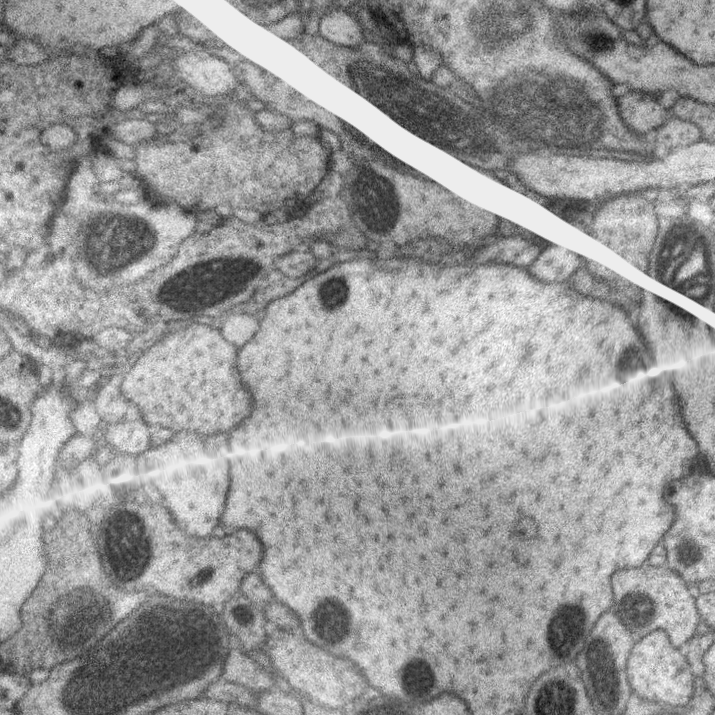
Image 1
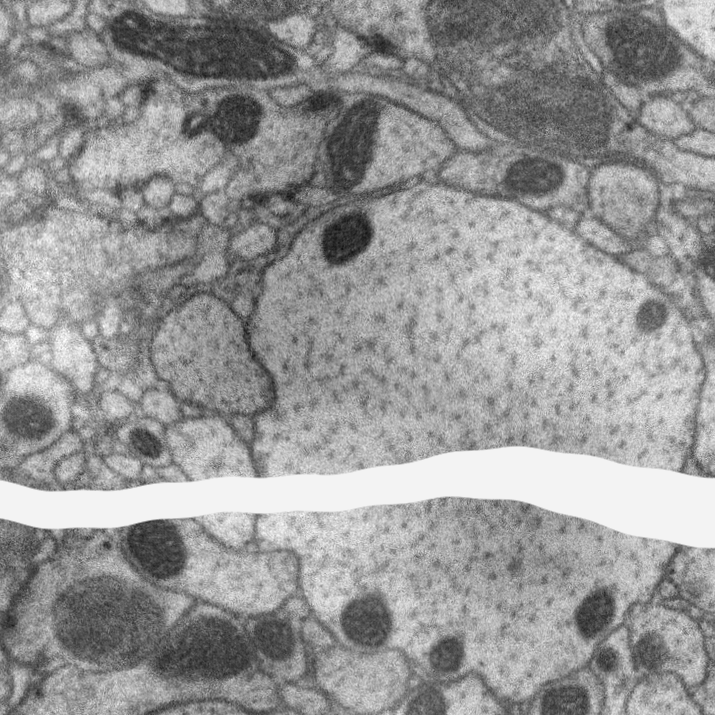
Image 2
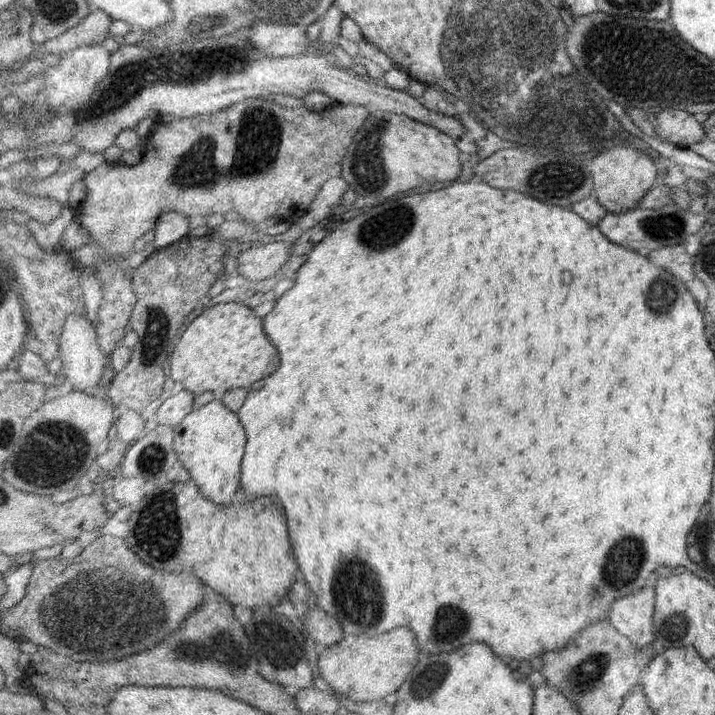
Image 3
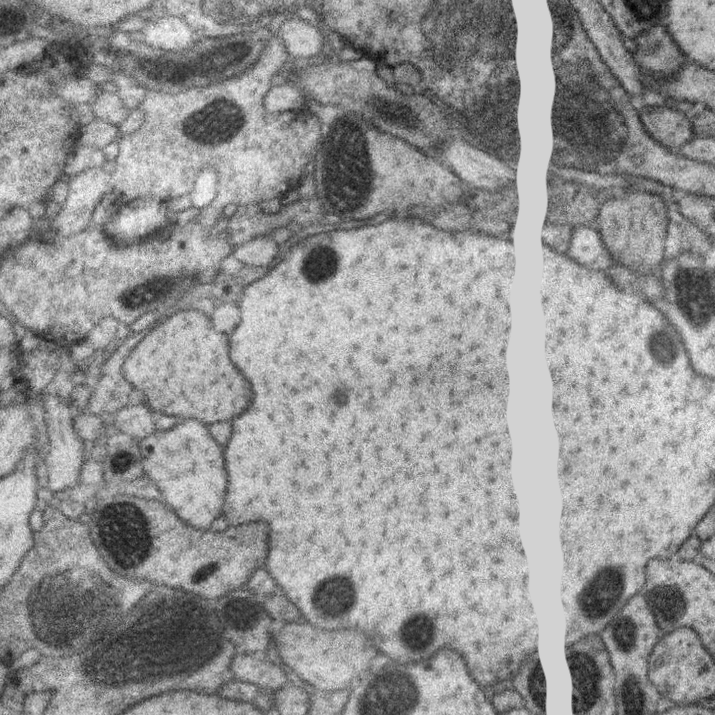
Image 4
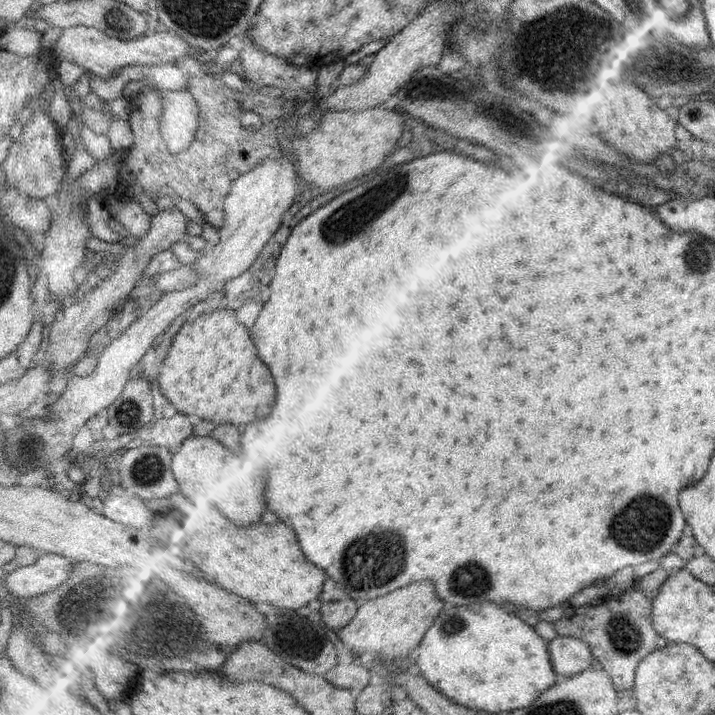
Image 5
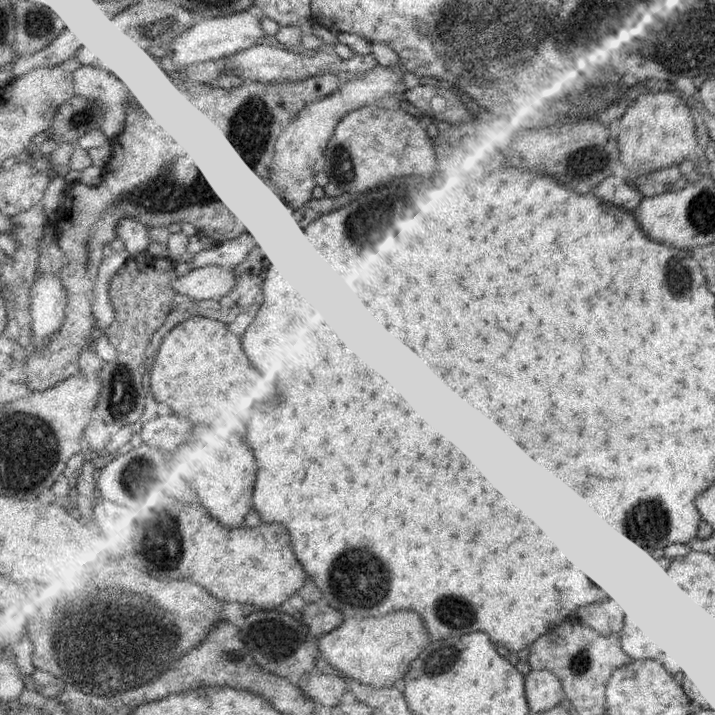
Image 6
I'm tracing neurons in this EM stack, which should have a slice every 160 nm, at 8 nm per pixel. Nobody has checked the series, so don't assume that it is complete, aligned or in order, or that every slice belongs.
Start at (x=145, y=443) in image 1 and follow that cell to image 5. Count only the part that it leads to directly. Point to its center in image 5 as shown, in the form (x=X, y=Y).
(x=168, y=433)

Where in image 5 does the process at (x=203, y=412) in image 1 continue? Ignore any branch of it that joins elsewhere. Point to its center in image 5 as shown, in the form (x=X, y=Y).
(x=211, y=370)

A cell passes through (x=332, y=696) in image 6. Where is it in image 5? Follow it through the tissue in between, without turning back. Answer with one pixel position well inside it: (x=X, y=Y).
(x=354, y=676)

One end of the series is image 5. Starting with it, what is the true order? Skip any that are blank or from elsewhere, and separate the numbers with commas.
5, 6, 3, 2, 4, 1

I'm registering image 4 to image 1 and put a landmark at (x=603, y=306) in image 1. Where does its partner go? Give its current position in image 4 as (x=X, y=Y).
(x=620, y=308)

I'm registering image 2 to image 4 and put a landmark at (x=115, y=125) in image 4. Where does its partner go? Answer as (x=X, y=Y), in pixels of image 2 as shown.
(x=133, y=90)

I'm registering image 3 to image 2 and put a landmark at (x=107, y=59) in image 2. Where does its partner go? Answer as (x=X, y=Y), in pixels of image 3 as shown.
(x=113, y=98)

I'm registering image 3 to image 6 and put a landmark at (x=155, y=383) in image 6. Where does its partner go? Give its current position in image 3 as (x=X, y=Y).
(x=178, y=363)

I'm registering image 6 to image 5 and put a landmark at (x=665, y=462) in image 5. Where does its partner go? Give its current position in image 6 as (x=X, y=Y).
(x=674, y=459)

